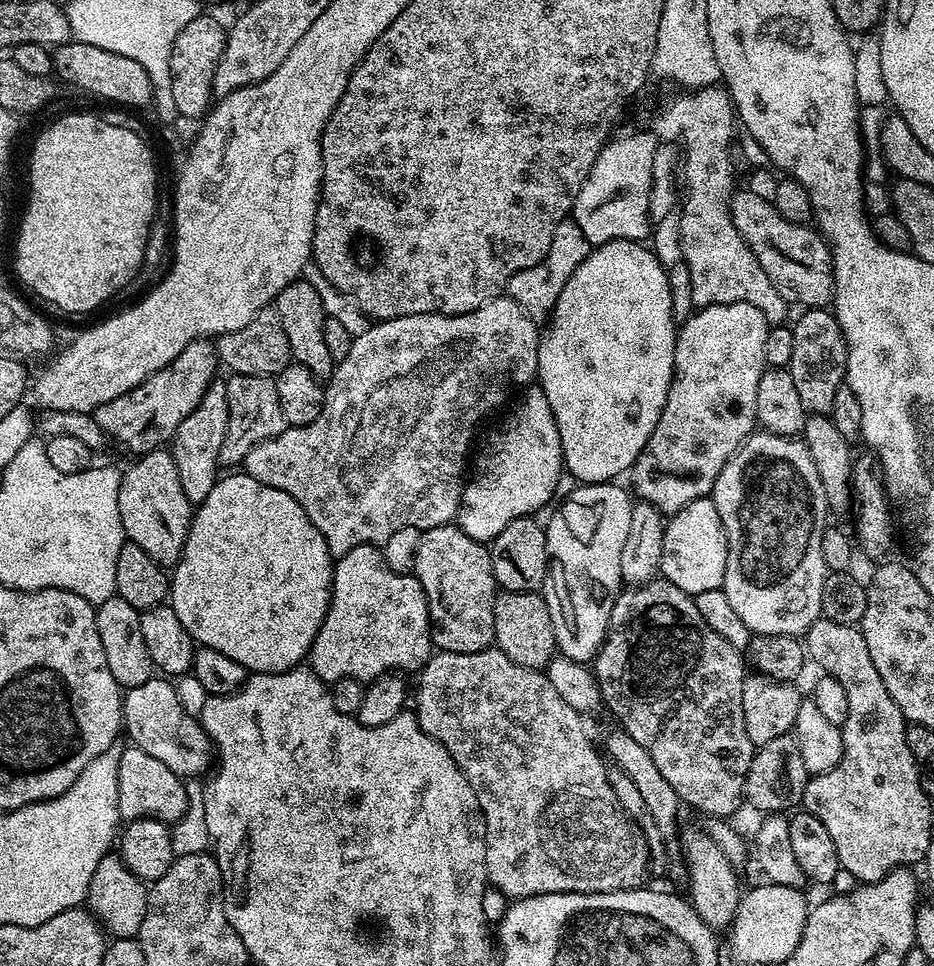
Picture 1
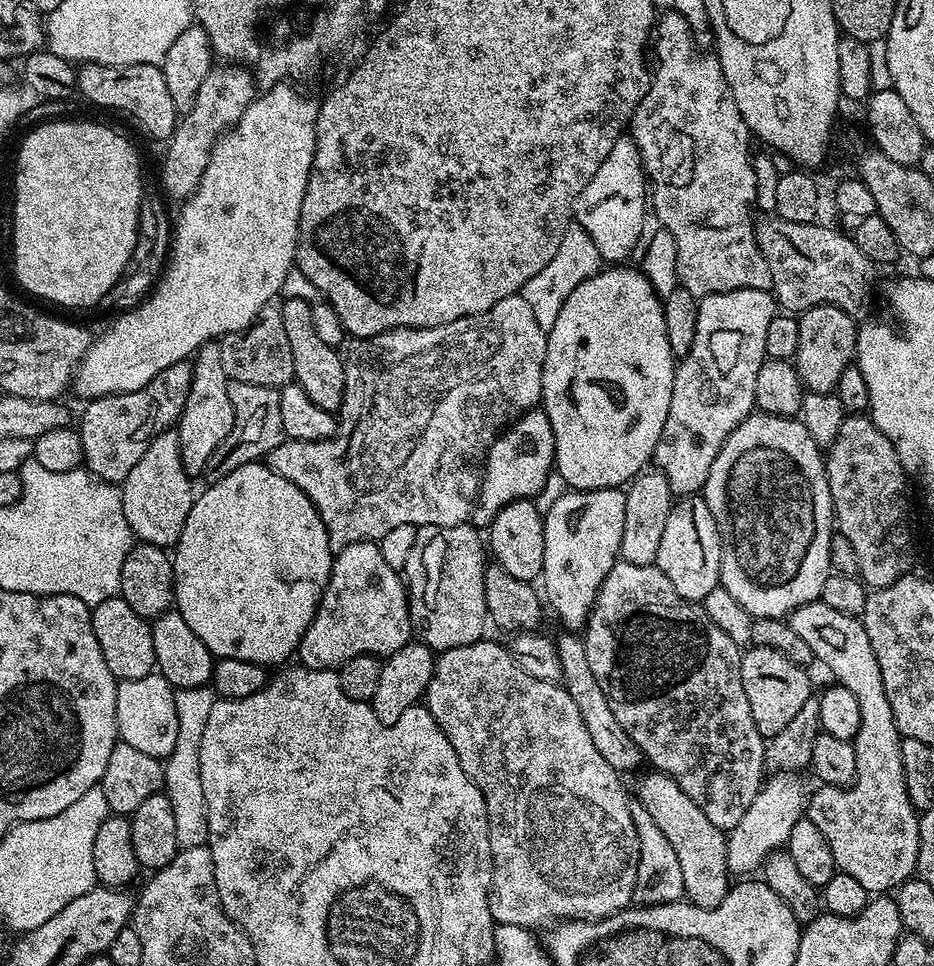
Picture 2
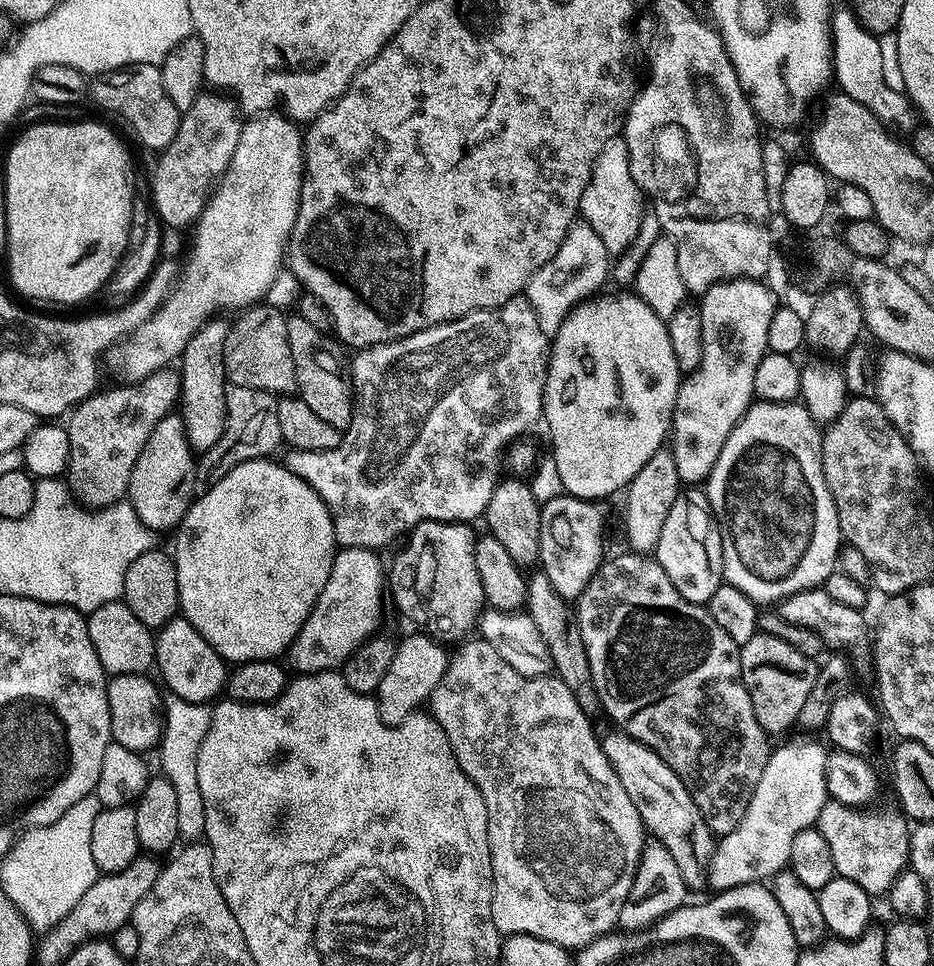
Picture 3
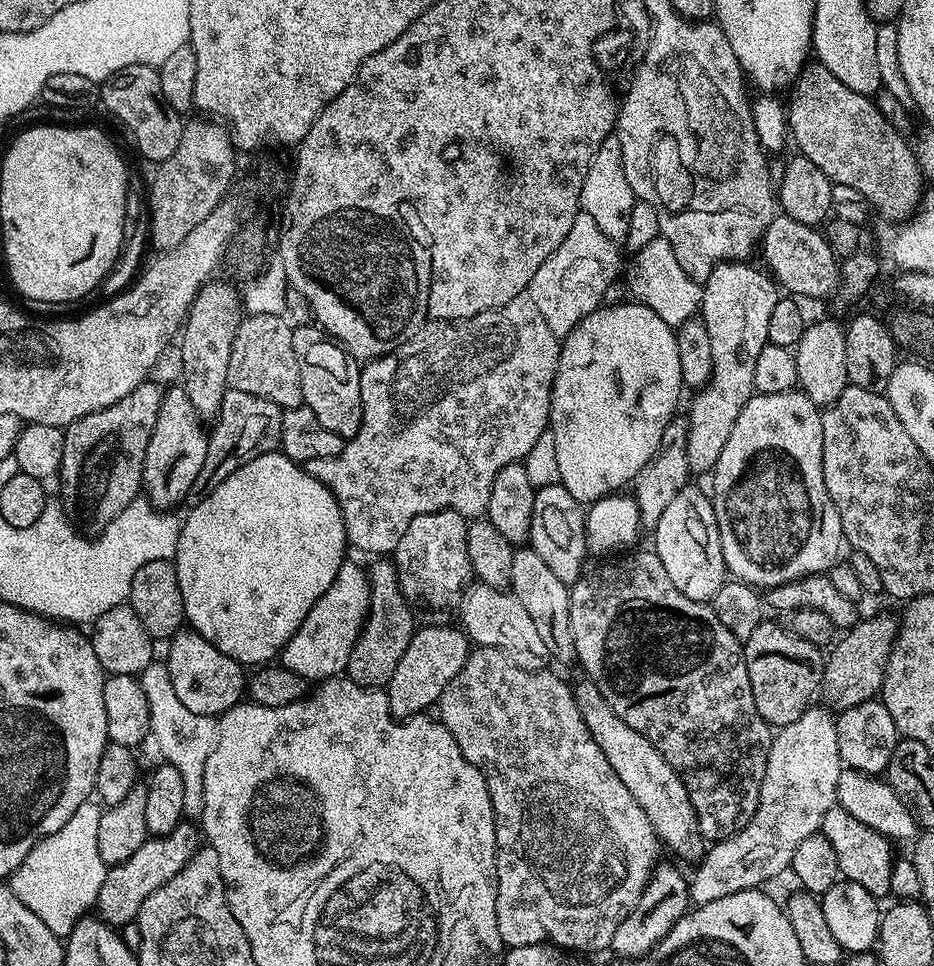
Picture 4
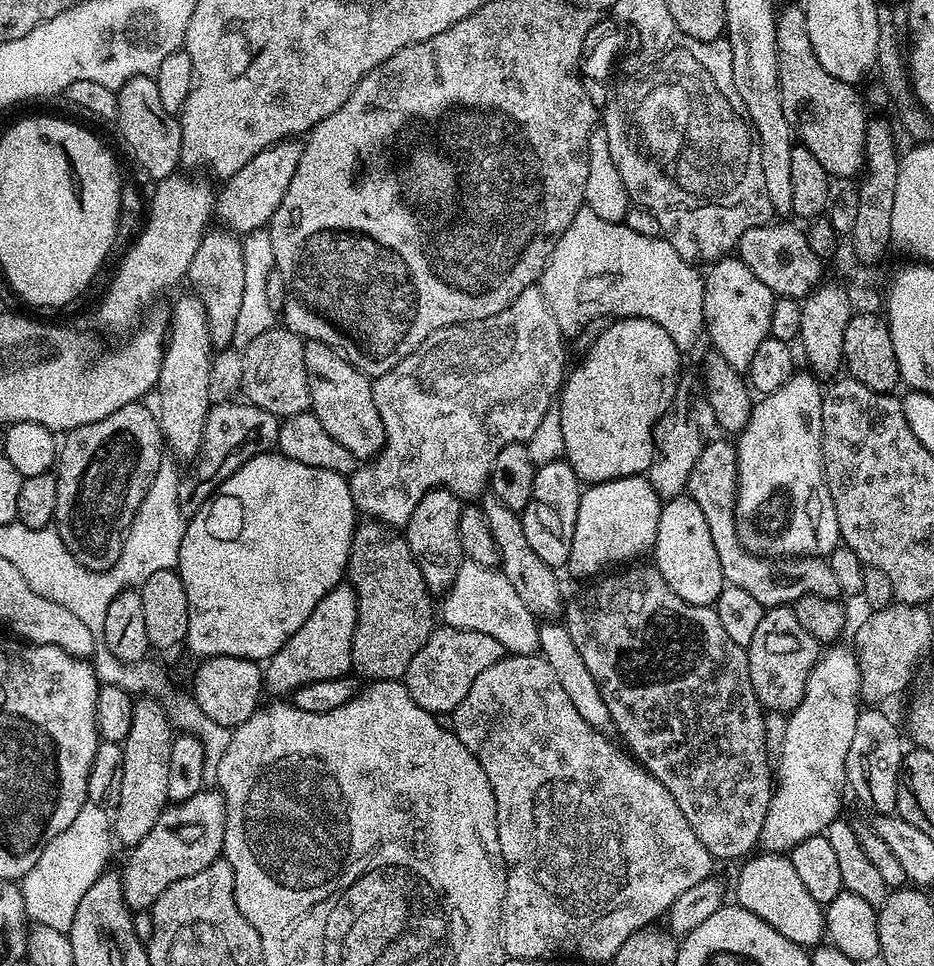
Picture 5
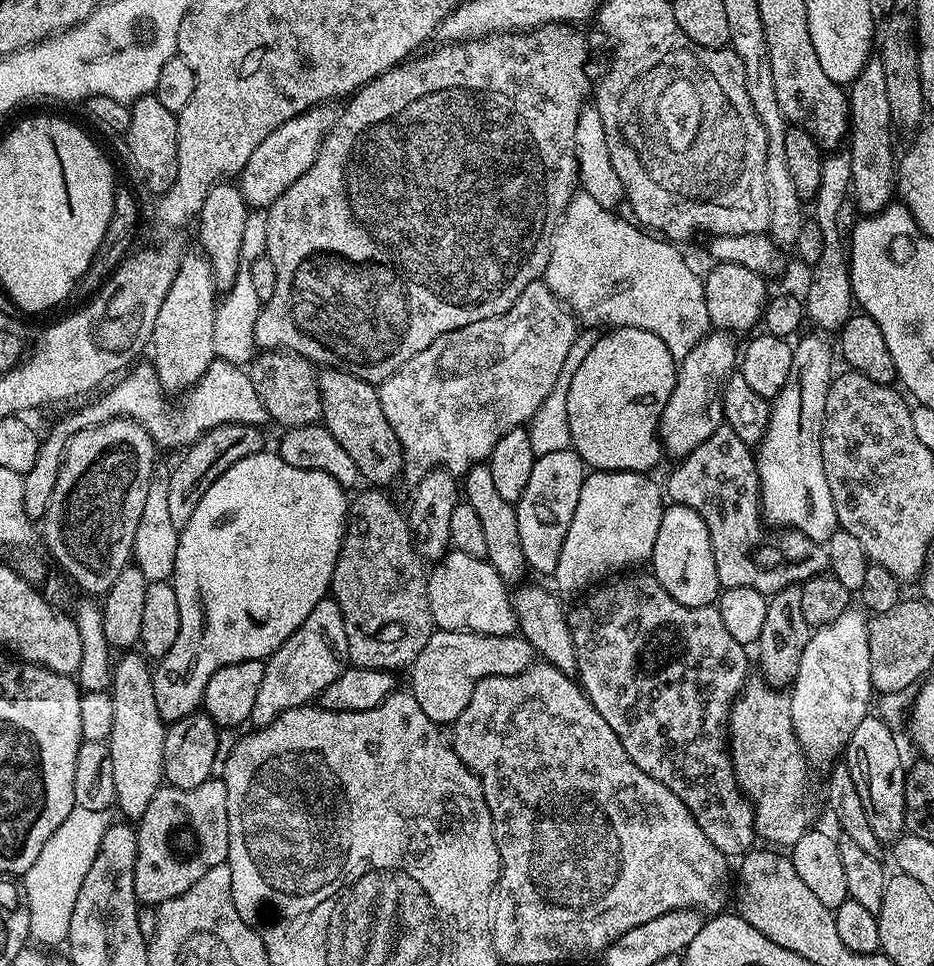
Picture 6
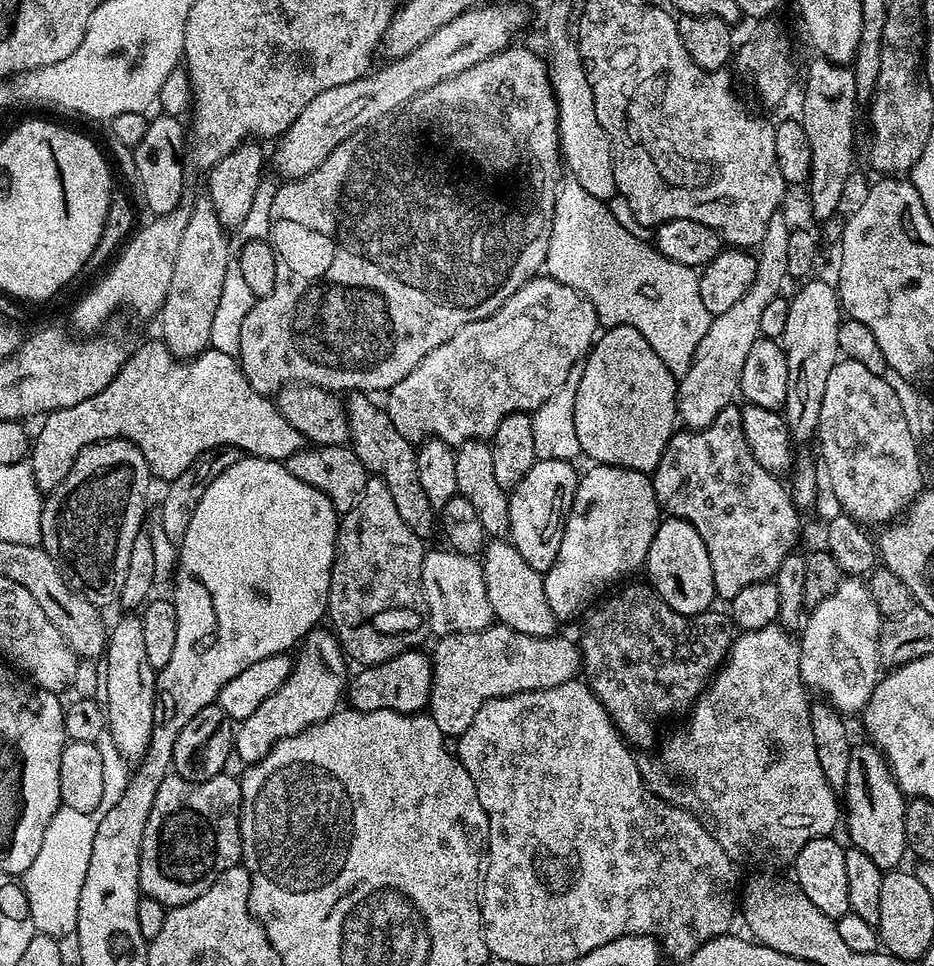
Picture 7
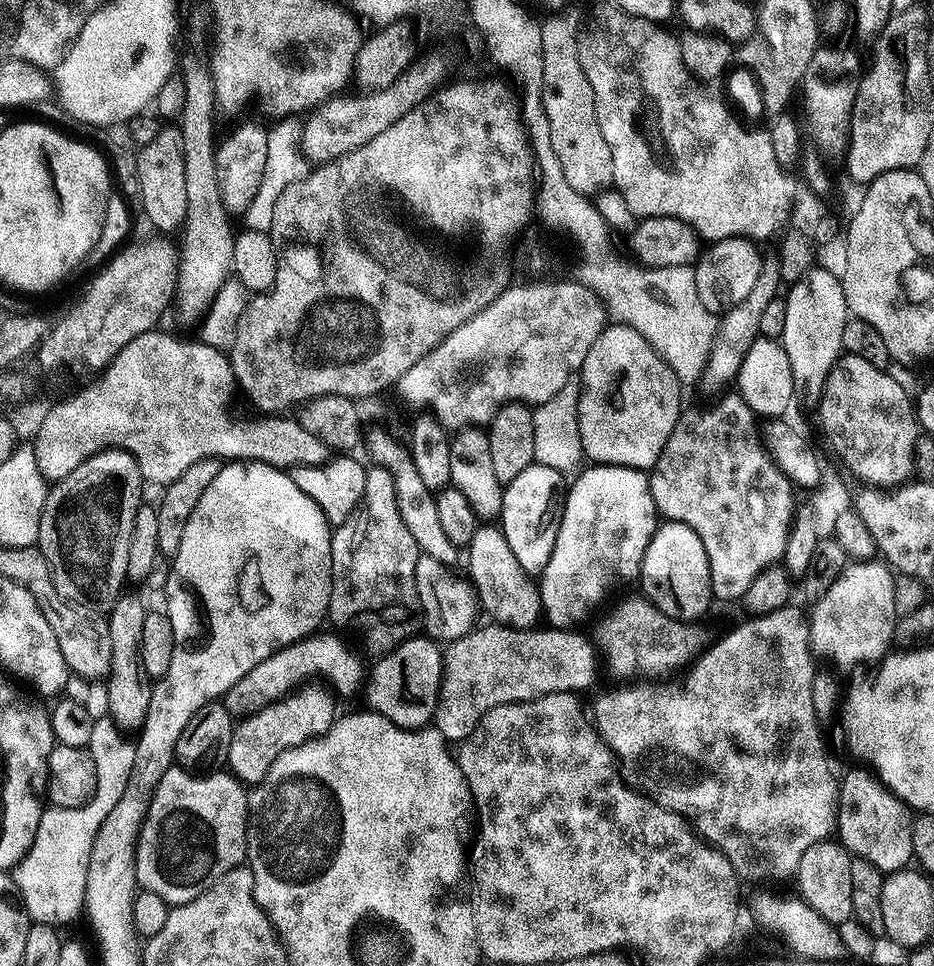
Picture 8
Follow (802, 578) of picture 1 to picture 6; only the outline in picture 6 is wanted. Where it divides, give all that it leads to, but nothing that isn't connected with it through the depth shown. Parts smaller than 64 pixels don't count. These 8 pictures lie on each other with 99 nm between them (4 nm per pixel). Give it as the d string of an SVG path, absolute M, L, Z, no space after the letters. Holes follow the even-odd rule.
M801 335L795 341L790 366L792 379L771 401L772 416L754 455L760 479L763 519L783 529L800 532L811 540L827 542L838 530L838 525L830 486L822 466L820 435L824 432L826 394L834 379L834 348L826 344L821 335L812 335L816 336Z

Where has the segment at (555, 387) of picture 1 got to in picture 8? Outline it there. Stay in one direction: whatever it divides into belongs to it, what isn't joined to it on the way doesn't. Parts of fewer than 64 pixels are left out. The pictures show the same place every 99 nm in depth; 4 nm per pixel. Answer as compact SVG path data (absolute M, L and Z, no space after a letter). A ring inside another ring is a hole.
M609 323L598 334L598 342L590 346L586 362L580 367L580 401L578 402L578 430L582 438L582 450L593 465L615 464L617 468L650 470L670 438L670 430L680 421L682 385L670 366L646 342L638 330L629 324Z

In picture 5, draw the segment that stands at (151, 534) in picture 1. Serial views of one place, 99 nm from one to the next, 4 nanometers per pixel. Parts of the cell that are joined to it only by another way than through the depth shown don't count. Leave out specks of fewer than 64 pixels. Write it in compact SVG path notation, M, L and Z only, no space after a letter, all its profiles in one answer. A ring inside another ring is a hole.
M195 294L180 296L172 304L172 324L166 328L164 357L154 396L160 399L158 419L167 451L191 461L199 453L204 423L208 417L208 383L212 380L212 339L206 310Z

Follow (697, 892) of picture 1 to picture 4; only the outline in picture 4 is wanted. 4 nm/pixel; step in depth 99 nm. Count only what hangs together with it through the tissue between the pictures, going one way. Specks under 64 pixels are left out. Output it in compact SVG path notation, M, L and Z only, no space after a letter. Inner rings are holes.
M580 678L572 688L572 697L576 699L578 714L582 714L582 722L586 722L590 730L590 738L598 742L598 750L606 754L606 762L614 766L614 774L622 778L622 786L626 786L626 790L634 794L634 802L638 802L646 818L650 818L661 845L684 860L703 860L706 841L700 832L694 806L690 802L686 786L666 762L666 758L662 758L662 754L658 754L656 747L642 734L638 734L638 730L626 726L626 722L622 722L622 718L614 714L614 706L610 706L610 702L602 698L593 680Z

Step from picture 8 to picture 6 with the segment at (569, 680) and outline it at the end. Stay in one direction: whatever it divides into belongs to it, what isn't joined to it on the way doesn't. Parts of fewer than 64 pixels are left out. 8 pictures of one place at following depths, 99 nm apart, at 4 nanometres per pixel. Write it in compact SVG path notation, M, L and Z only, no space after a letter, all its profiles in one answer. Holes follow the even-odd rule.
M433 631L431 638L422 646L422 654L410 666L412 672L412 696L422 706L422 714L430 718L435 724L451 726L456 723L458 714L466 710L466 702L470 702L470 694L474 694L474 686L482 682L482 678L491 676L516 676L519 672L525 672L534 662L534 653L530 642L526 642L523 636L513 634L511 636L487 636L477 632L445 632Z

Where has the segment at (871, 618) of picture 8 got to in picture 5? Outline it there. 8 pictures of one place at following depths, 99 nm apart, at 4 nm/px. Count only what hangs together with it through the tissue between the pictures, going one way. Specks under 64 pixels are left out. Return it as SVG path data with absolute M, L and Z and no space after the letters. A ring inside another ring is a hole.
M832 646L821 655L820 659L816 661L816 665L812 667L810 678L806 682L806 694L802 698L800 705L795 708L793 712L787 717L784 725L784 739L779 741L778 748L780 748L780 761L775 761L774 764L774 791L772 794L772 801L768 804L766 810L766 822L762 822L762 832L760 834L759 847L765 853L791 853L794 846L798 846L798 842L806 842L806 838L811 836L821 835L827 829L828 825L833 820L841 815L840 812L840 791L845 791L846 788L846 754L850 754L850 742L854 739L854 726L858 714L862 711L861 705L858 703L860 696L860 666L856 662L856 653L851 647L840 648L841 646Z

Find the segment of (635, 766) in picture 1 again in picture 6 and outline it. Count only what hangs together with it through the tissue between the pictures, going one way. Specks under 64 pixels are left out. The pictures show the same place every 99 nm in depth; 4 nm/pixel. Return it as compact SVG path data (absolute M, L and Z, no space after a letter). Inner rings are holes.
M487 463L476 464L462 476L462 496L467 504L474 506L478 519L486 537L486 554L488 563L498 570L505 582L523 581L524 572L529 571L526 554L522 552L522 538L518 538L518 514L516 505L506 502L500 497L490 474Z

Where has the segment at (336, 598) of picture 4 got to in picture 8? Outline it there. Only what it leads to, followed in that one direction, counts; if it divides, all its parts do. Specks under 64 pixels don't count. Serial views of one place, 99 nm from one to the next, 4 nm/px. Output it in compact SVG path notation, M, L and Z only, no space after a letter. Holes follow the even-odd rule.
M316 686L301 687L284 699L275 700L270 706L258 710L253 716L243 717L233 727L226 764L231 775L235 776L241 784L259 785L268 777L272 763L283 752L302 746L308 740L314 740L330 730L333 720L338 716L335 704L337 701L327 691L324 693L312 687Z

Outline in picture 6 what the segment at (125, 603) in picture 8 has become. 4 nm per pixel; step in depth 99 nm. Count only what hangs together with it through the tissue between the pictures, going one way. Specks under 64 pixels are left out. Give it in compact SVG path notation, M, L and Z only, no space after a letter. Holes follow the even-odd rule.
M124 654L120 661L115 661L111 669L112 701L114 702L114 730L106 741L108 757L114 766L114 790L116 791L115 807L120 808L121 817L129 821L139 821L146 814L146 806L150 806L150 798L162 786L164 780L164 734L166 721L158 714L158 702L154 702L154 686L152 685L153 669L143 655Z

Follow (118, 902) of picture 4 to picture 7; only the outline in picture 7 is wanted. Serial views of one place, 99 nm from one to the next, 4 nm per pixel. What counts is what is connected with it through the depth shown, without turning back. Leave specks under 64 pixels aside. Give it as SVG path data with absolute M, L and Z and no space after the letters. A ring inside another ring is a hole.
M169 774L154 794L154 806L150 806L150 818L146 822L146 834L140 851L140 890L168 908L176 908L186 902L194 902L198 894L206 894L214 882L226 870L241 863L242 838L240 837L240 782L235 775L221 774L206 782L190 782Z

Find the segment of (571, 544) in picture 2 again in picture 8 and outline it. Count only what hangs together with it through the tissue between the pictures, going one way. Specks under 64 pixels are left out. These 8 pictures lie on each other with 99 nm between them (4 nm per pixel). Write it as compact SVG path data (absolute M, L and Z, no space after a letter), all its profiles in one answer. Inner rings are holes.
M535 462L526 466L526 470L522 470L522 474L518 474L518 478L514 478L505 487L498 524L504 529L504 537L506 542L510 542L510 550L514 550L518 566L522 566L522 570L532 578L539 577L546 562L550 562L565 495L565 473L550 470L550 466Z

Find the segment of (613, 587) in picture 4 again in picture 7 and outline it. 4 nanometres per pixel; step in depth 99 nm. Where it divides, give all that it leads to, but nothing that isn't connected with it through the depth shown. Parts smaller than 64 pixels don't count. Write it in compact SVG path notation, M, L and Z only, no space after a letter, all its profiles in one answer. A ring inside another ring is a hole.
M647 583L632 584L621 592L615 592L611 593L613 596L609 600L601 599L583 617L584 633L578 639L582 672L588 687L608 711L616 731L626 738L629 745L648 748L652 743L657 743L656 723L659 720L667 716L683 717L703 696L705 688L711 684L712 677L728 656L734 632L729 617L717 610L703 612L695 618L678 614L678 610L670 610L670 606L666 606L666 602L662 602L659 594Z

